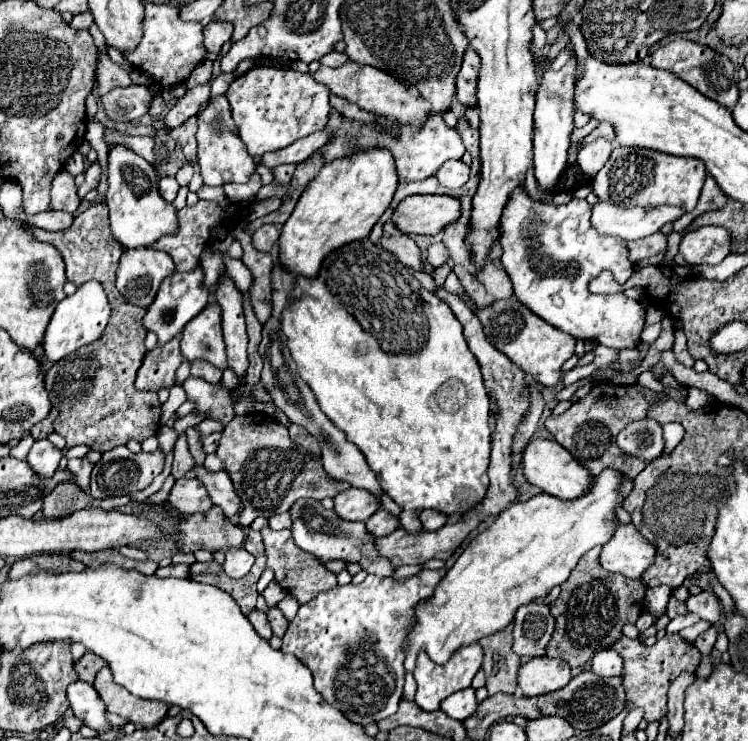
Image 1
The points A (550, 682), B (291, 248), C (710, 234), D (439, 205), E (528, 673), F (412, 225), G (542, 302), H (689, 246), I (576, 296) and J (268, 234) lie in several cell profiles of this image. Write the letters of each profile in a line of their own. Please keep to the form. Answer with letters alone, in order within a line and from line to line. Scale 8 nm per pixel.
A E
B
C H
D F
G I
J

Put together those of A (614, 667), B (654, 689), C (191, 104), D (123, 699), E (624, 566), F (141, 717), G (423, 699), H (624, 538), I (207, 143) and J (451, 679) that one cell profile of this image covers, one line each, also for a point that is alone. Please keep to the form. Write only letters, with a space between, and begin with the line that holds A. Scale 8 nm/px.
A
B
C
D F
E H
G J
I

